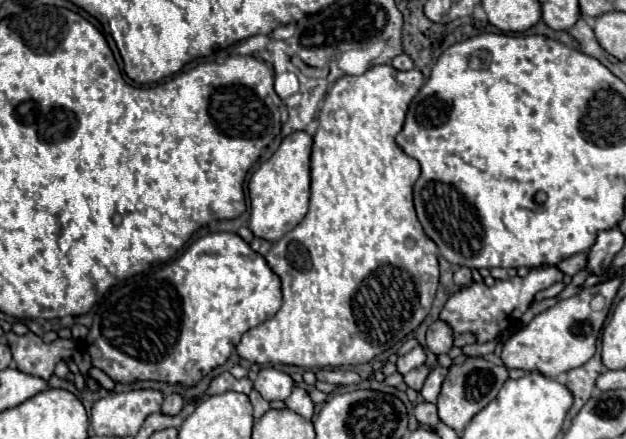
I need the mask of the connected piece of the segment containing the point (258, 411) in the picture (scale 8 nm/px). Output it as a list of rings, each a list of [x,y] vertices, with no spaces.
[[[253,390],[253,392],[249,394],[249,398],[251,398],[251,404],[253,404],[253,416],[255,416],[255,420],[259,420],[259,418],[269,410],[269,402],[263,400],[257,390]]]

